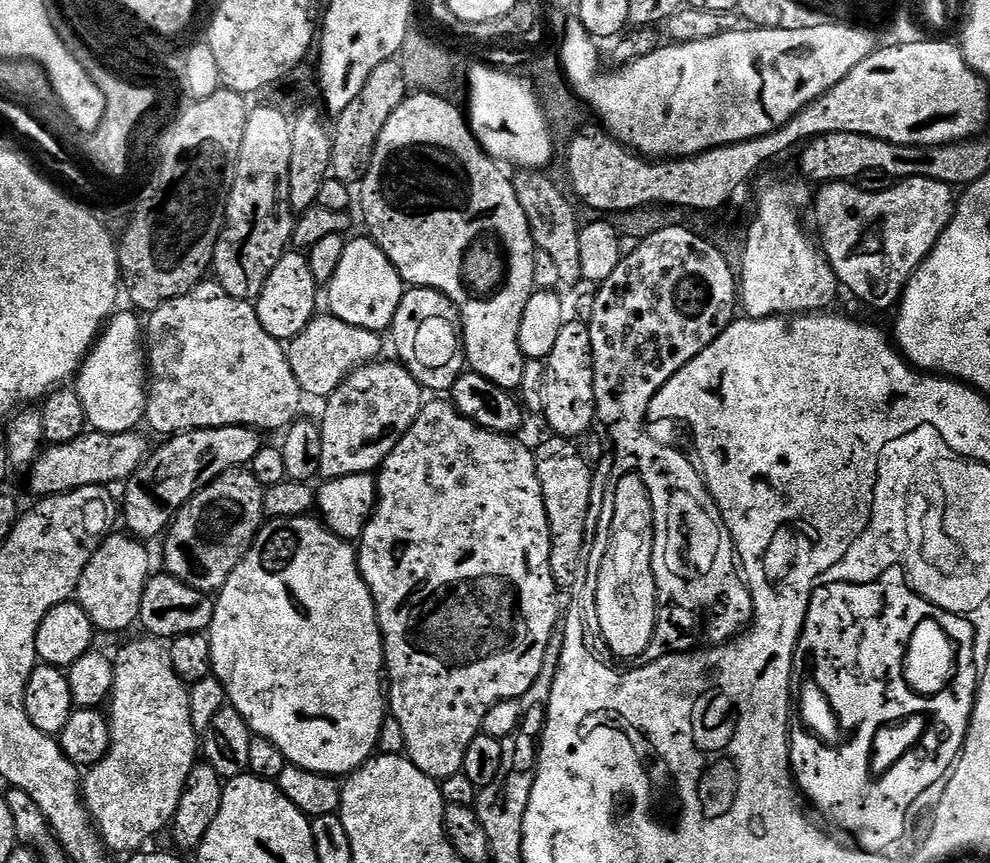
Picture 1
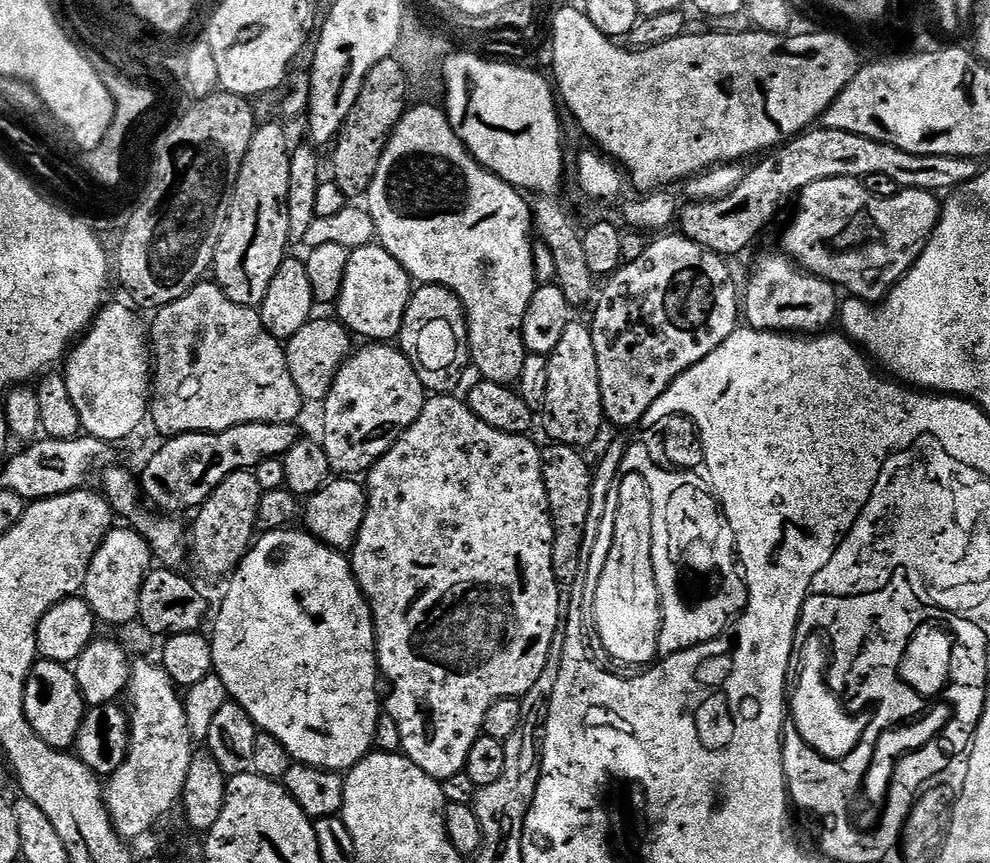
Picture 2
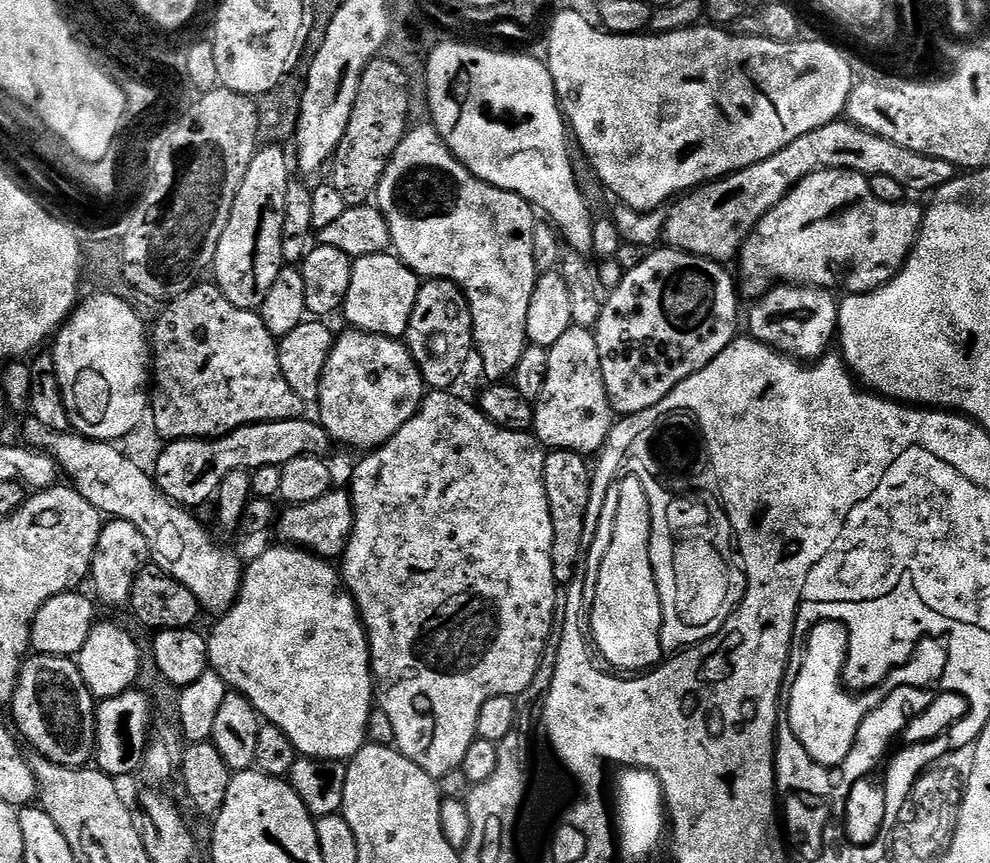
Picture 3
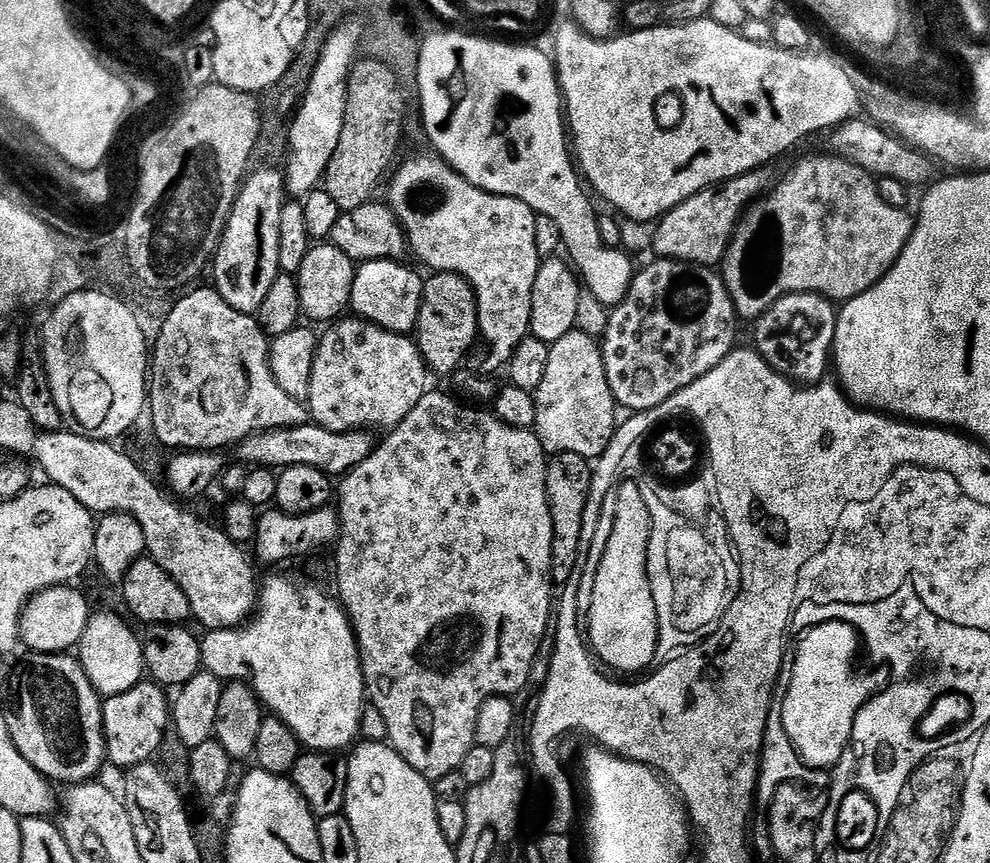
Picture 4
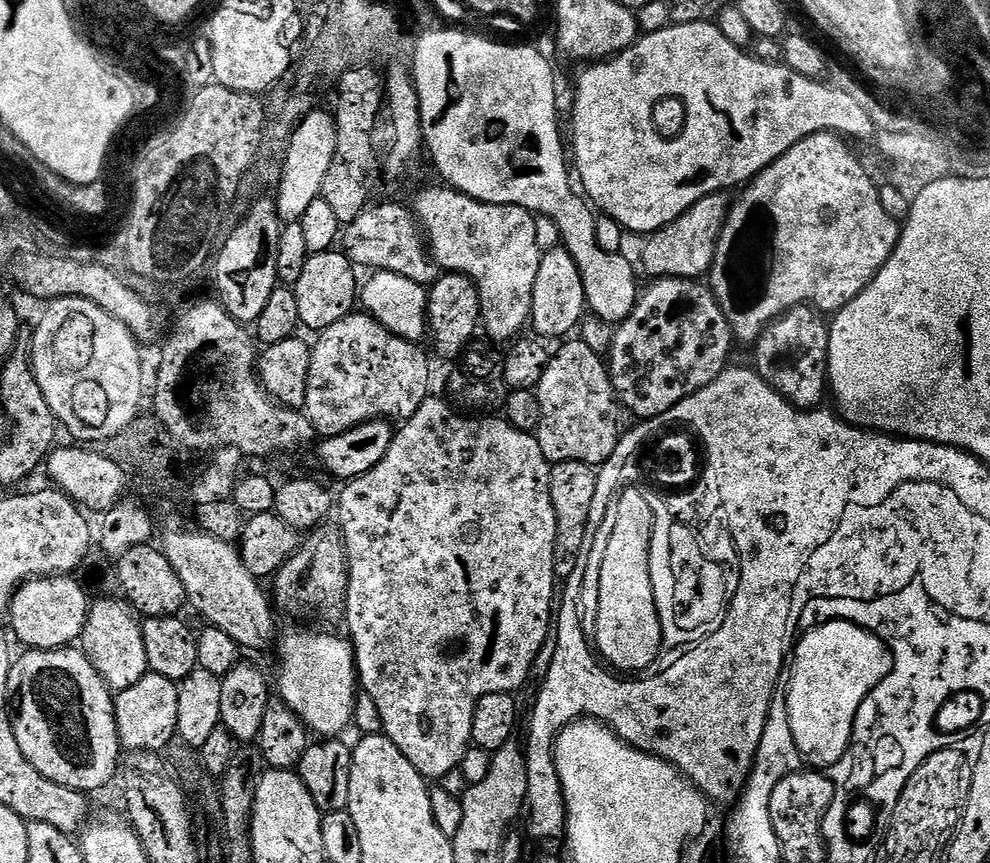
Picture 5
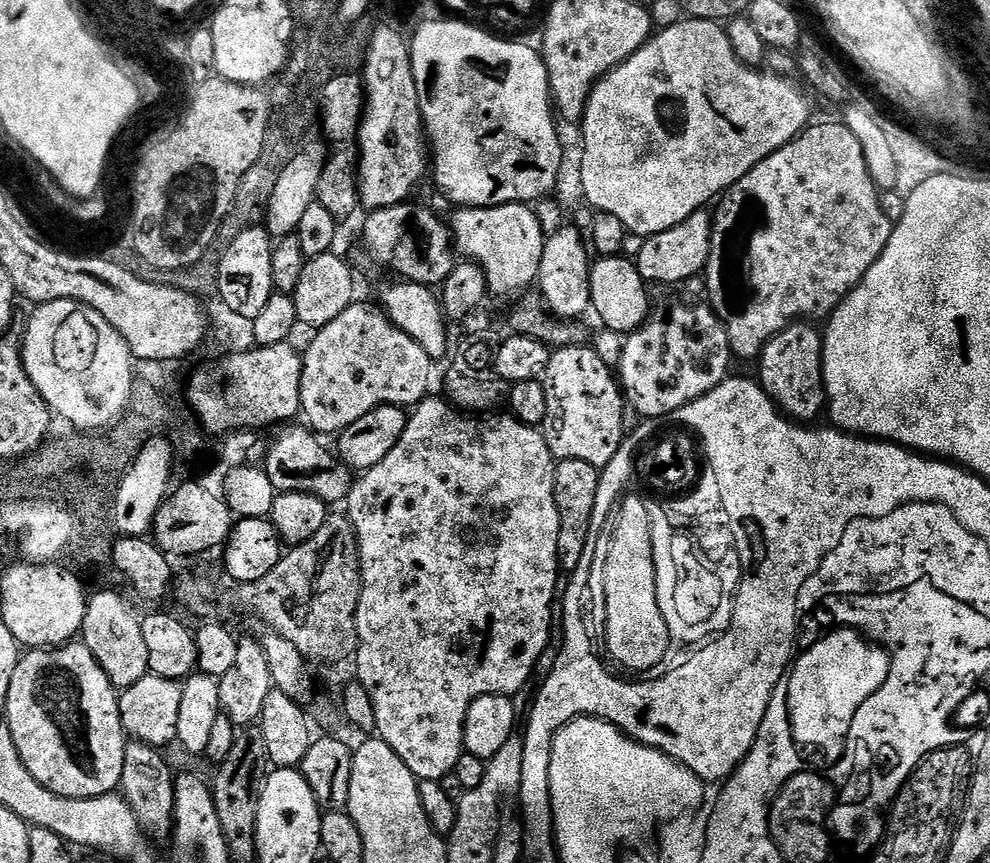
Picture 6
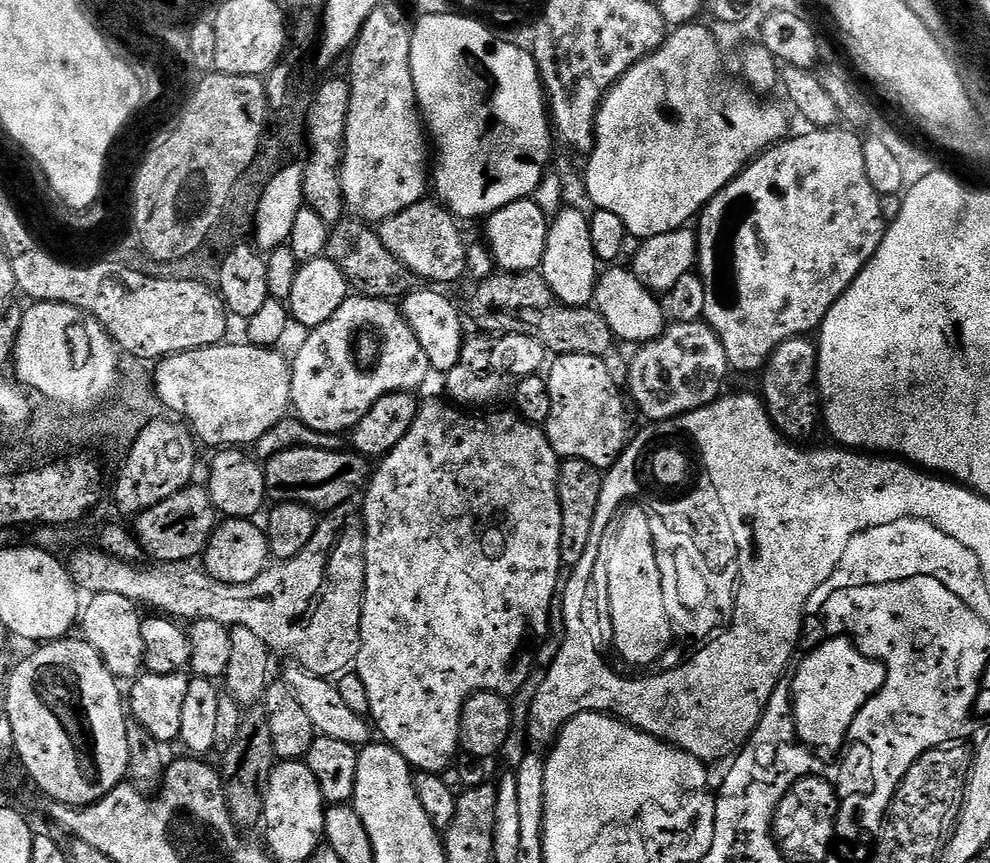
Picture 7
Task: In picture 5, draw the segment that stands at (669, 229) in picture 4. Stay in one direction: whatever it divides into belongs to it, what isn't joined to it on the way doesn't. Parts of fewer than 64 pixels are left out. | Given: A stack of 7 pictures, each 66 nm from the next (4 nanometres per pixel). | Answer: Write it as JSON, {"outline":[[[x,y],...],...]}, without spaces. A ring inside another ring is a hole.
{"outline":[[[714,192],[694,202],[678,218],[657,232],[651,233],[644,244],[644,268],[649,277],[686,276],[704,278],[711,273],[714,254],[718,246],[718,238],[724,229],[730,207],[729,197],[725,193]]]}

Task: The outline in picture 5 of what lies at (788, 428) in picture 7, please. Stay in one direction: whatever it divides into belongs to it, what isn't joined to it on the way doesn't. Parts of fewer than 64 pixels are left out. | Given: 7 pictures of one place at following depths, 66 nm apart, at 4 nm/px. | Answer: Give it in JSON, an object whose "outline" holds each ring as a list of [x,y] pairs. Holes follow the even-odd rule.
{"outline":[[[795,304],[766,326],[754,345],[754,367],[768,384],[795,408],[814,408],[823,405],[824,392],[829,391],[828,347],[830,346],[829,321],[811,304]]]}

